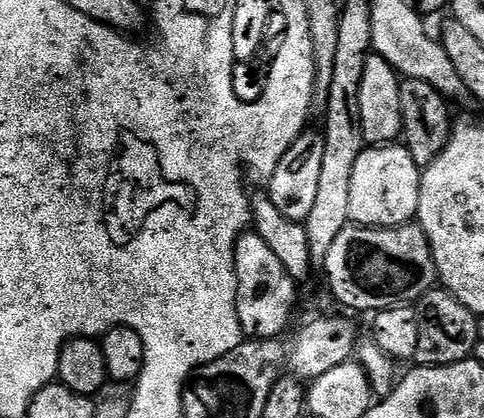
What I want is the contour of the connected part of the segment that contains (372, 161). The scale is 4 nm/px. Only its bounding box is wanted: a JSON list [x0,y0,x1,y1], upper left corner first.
[349,142,422,228]

